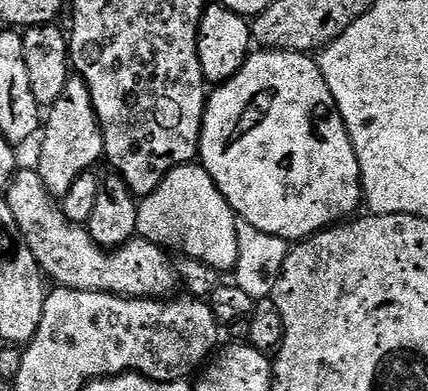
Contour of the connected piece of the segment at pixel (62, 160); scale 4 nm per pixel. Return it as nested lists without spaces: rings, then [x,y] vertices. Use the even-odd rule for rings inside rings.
[[[69,79],[63,94],[59,94],[59,102],[55,102],[44,117],[40,140],[41,157],[35,161],[35,167],[43,178],[43,186],[47,186],[47,190],[55,198],[65,196],[67,190],[75,186],[75,178],[90,171],[94,167],[92,164],[104,157],[105,143],[101,124],[97,121],[95,106],[84,80]]]

